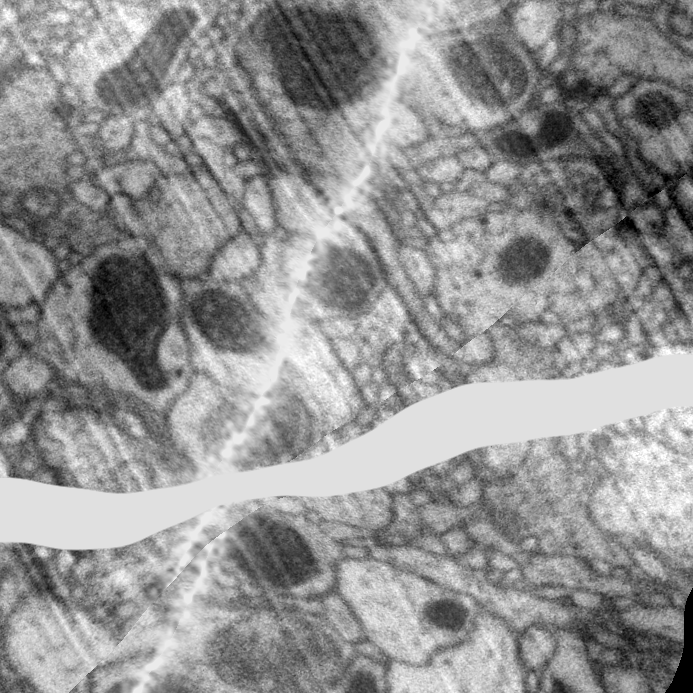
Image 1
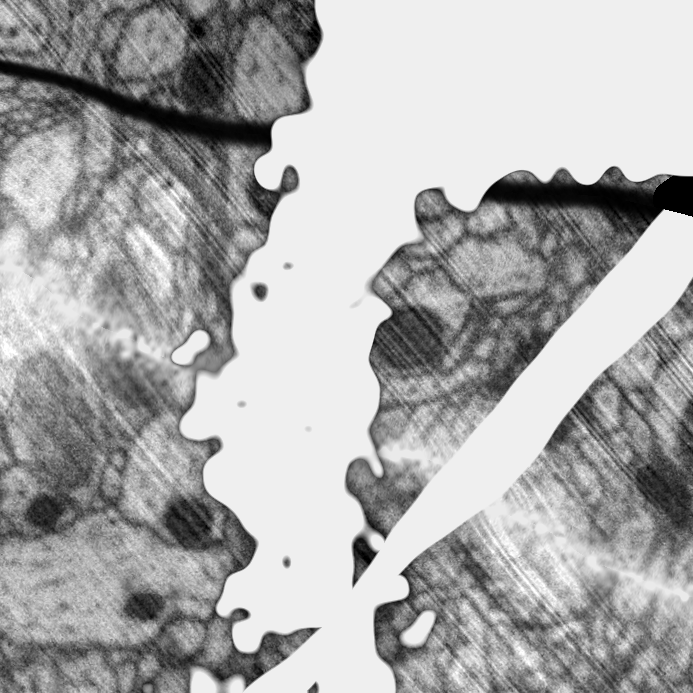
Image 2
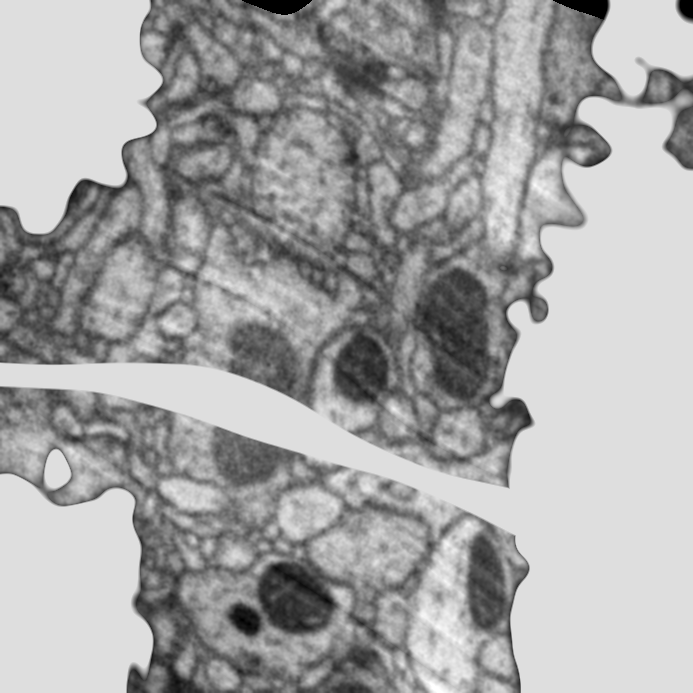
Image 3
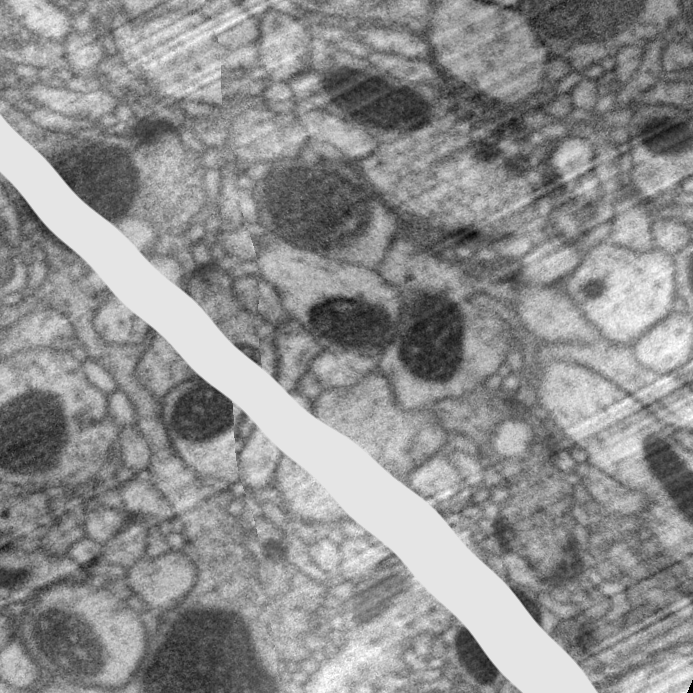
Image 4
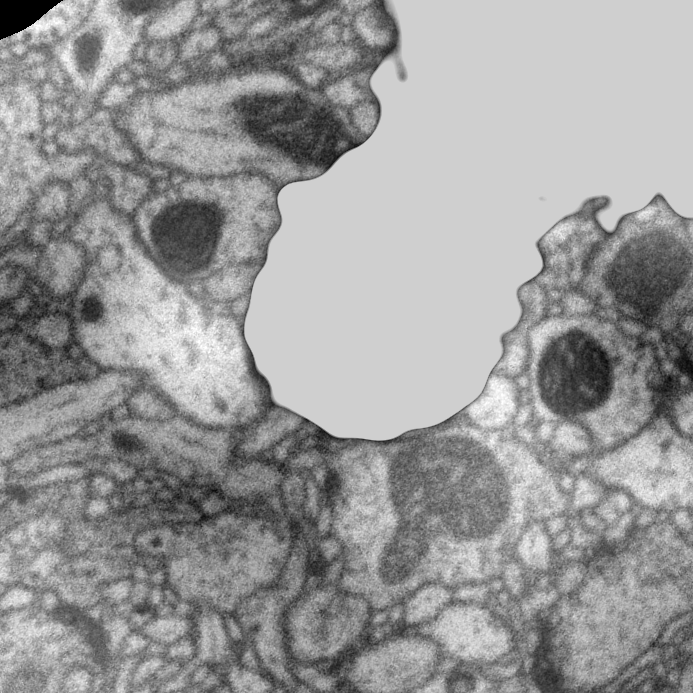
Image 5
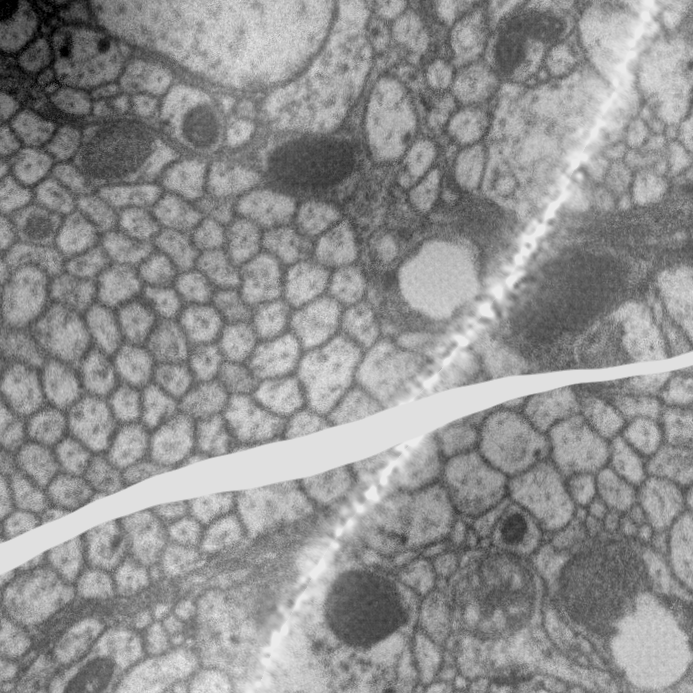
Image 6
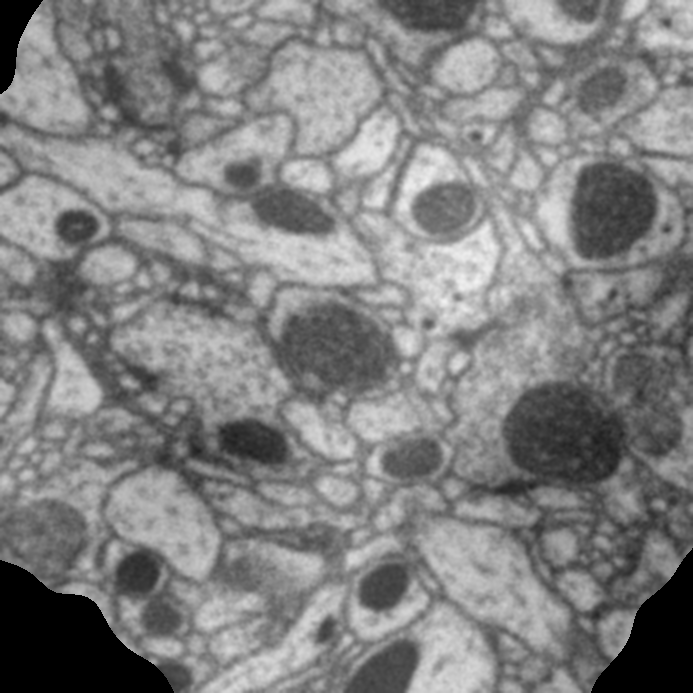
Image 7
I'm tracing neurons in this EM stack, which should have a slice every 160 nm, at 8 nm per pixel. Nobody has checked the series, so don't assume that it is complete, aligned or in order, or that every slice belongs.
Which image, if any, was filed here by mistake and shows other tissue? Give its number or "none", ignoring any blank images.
6

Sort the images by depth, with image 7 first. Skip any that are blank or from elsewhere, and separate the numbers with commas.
7, 4, 1, 2, 3, 5

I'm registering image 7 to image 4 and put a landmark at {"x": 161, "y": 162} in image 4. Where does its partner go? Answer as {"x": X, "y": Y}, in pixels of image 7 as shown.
{"x": 485, "y": 441}

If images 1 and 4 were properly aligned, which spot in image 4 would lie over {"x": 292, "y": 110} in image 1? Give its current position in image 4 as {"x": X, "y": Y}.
{"x": 239, "y": 614}

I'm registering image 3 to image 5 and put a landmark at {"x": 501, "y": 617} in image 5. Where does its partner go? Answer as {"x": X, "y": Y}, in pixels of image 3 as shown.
{"x": 116, "y": 422}

